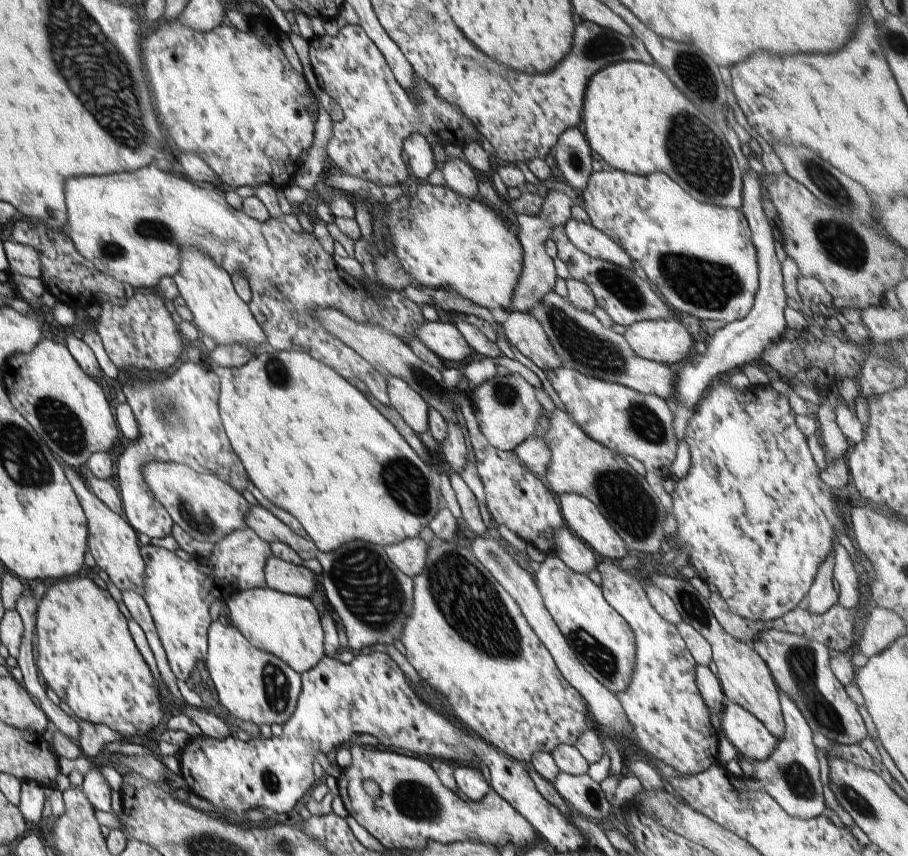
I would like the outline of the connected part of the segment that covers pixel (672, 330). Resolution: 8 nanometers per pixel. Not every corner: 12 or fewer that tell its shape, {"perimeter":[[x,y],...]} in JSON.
{"perimeter":[[675,319],[631,324],[638,356],[673,367],[695,343]]}

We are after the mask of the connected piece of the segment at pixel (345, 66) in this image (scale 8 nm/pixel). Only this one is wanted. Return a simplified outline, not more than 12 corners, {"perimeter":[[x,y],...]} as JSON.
{"perimeter":[[360,25],[309,40],[344,112],[327,152],[344,174],[404,183],[405,139],[480,142],[418,78],[414,102]]}

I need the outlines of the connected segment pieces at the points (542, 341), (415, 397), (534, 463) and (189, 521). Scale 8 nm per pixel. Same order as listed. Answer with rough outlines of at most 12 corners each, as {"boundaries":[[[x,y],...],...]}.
{"boundaries":[[[530,311],[510,312],[510,344],[544,372],[564,367]],[[386,376],[390,405],[414,432],[429,430],[429,404]],[[538,433],[514,452],[530,472],[546,474],[551,448]],[[183,463],[143,475],[172,520],[200,542],[248,528],[230,483]]]}

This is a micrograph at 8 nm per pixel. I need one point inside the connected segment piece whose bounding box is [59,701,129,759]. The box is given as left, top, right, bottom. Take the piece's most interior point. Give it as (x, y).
(93, 737)

